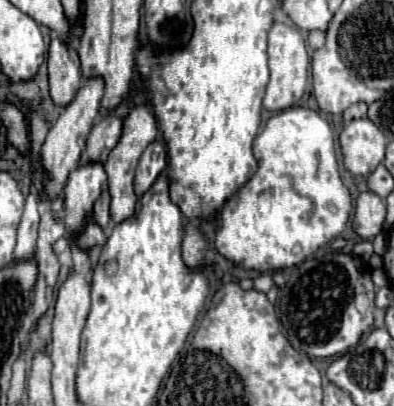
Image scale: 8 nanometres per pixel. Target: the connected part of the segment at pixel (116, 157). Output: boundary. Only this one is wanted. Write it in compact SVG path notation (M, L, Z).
M132 107L130 115L126 117L124 129L122 129L122 137L118 141L118 145L114 147L114 151L110 151L108 161L104 163L106 173L108 173L108 185L110 185L110 197L112 197L112 205L110 205L110 217L114 223L122 223L128 217L134 215L134 205L138 201L134 189L132 189L132 179L134 179L134 171L138 165L138 159L142 155L142 151L156 139L156 121L152 117L152 113L146 107Z

